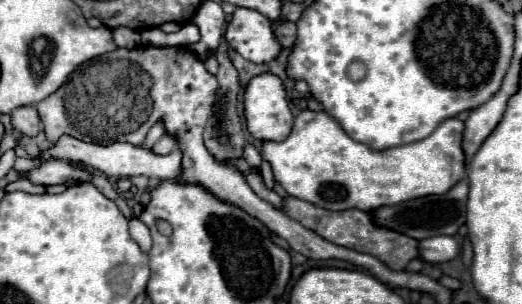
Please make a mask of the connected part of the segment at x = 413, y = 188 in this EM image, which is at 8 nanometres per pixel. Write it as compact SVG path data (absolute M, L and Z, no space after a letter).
M303 110L295 118L293 132L283 142L263 142L261 156L271 164L275 182L299 200L329 210L375 210L401 204L419 196L443 194L465 176L461 150L463 122L443 120L435 132L419 142L387 150L371 150L347 136L341 124L327 112Z

